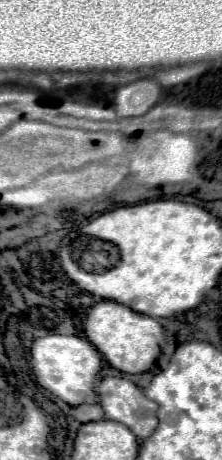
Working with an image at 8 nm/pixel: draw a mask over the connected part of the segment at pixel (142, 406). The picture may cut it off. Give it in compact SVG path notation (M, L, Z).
M103 378L97 394L105 418L125 424L139 440L149 438L157 428L157 404L133 382L125 378Z

